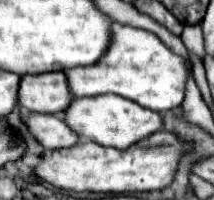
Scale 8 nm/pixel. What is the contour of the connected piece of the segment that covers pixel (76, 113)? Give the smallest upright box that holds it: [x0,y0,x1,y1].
[64,95,164,151]

